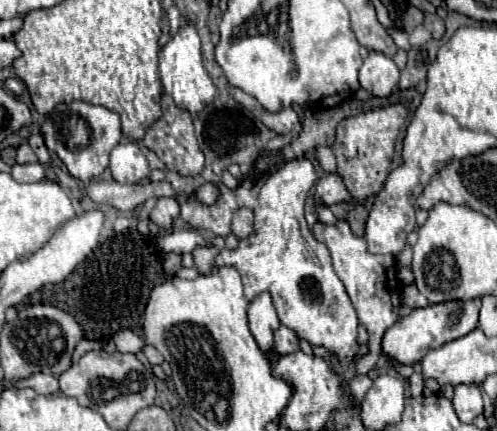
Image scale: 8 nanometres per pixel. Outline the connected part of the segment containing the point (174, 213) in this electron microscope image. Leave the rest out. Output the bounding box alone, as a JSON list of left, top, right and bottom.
[151,198,179,230]

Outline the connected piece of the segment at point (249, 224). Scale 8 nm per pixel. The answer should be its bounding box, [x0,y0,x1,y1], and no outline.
[231,208,253,240]

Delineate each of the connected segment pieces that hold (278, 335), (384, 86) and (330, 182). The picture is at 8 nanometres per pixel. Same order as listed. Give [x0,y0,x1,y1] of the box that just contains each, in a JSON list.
[[273,326,299,354],[359,52,399,96],[315,174,349,206]]

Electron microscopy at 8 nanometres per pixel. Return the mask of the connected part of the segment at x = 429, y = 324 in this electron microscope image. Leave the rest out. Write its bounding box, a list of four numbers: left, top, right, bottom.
[381,300,481,366]

